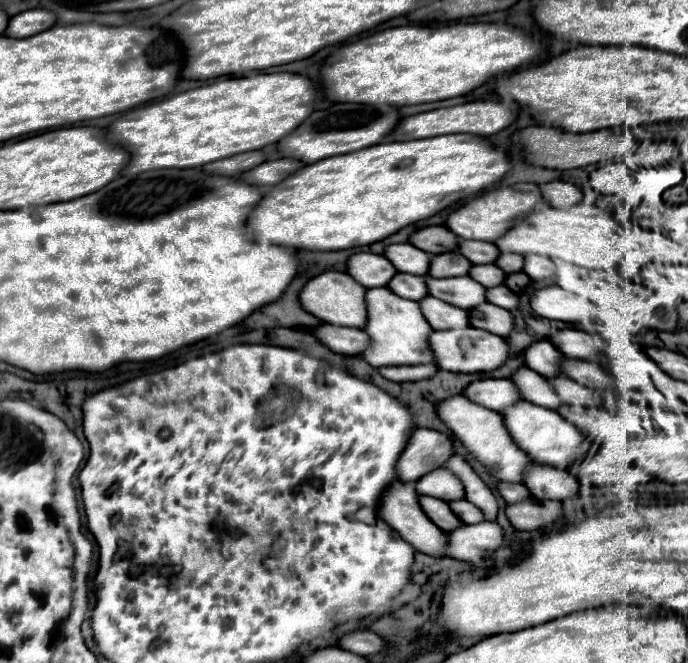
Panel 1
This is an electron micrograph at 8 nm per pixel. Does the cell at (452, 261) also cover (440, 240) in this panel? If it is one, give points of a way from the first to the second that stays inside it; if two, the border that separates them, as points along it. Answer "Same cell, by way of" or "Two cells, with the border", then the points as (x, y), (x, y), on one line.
Two cells, with the border (431, 256), (437, 256), (438, 254), (445, 254), (446, 252), (457, 251)

